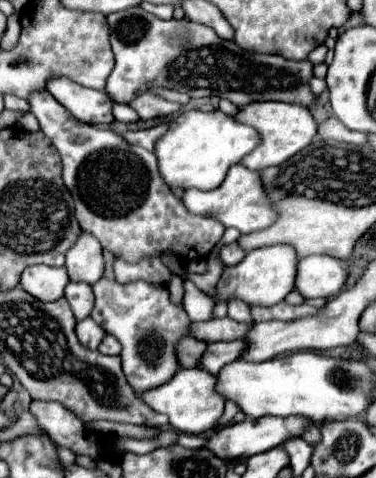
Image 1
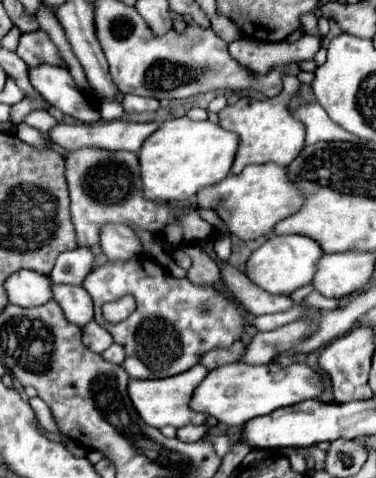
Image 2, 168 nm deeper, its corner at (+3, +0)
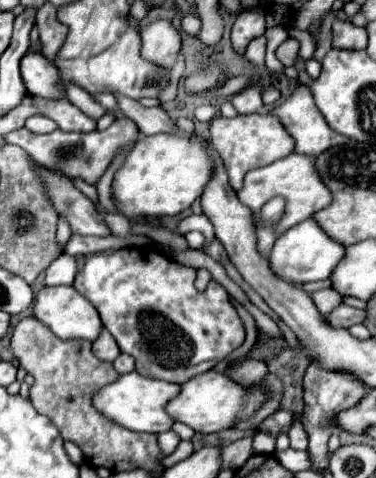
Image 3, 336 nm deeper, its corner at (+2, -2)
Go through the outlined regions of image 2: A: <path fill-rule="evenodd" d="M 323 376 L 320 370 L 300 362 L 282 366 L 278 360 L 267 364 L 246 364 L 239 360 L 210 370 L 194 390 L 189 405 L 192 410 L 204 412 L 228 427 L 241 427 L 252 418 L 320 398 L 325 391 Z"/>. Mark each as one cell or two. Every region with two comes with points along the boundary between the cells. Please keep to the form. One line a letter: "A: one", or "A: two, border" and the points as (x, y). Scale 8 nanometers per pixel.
A: one

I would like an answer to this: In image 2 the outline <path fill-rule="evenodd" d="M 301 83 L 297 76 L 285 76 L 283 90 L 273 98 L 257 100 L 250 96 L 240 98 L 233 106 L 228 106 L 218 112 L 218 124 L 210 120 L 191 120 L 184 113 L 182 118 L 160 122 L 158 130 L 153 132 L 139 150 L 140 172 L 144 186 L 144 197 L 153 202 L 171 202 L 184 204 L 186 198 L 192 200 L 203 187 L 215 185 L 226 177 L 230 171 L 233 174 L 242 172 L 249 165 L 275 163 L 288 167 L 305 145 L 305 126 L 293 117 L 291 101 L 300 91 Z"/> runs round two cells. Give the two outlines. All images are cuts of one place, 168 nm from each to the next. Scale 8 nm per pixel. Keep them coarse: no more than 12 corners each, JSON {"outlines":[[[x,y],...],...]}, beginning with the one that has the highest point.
{"outlines":[[[285,76],[273,98],[240,98],[218,112],[239,137],[231,172],[288,167],[305,145],[293,117],[300,91]],[[160,122],[139,150],[144,197],[184,204],[231,171],[239,137]]]}

